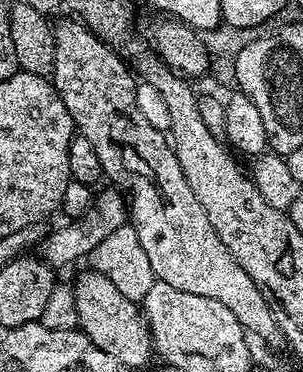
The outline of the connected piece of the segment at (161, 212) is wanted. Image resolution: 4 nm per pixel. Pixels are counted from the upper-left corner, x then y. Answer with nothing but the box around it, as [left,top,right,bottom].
[51,19,286,349]

